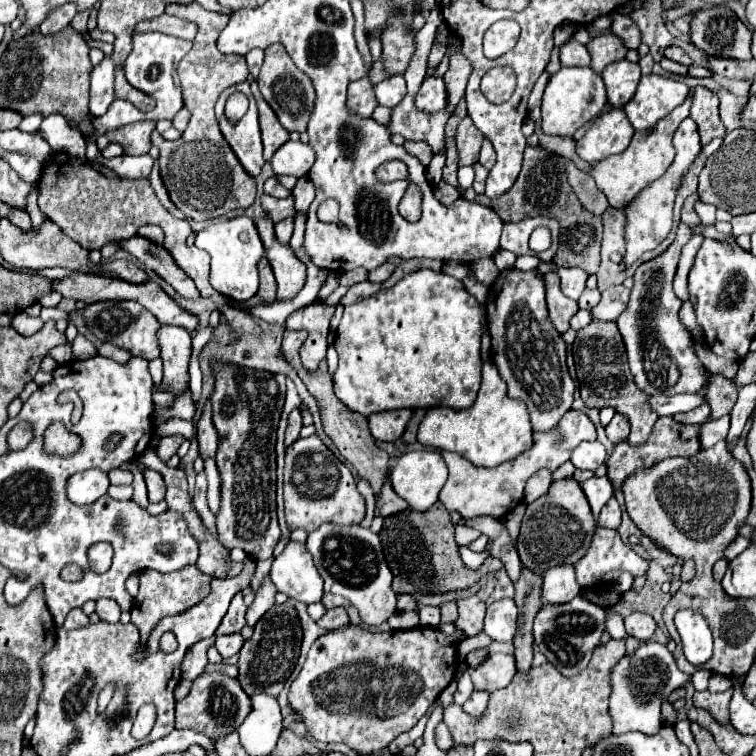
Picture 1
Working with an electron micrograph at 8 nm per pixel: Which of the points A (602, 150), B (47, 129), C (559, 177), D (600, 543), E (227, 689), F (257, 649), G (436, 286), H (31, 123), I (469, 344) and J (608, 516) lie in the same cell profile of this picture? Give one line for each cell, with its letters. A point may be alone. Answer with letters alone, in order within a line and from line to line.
A
B
C
D
E
F
G I
H
J

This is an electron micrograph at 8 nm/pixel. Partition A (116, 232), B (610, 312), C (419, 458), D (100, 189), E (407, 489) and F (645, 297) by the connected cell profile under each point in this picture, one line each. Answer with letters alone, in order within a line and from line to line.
A D
B
C E
F

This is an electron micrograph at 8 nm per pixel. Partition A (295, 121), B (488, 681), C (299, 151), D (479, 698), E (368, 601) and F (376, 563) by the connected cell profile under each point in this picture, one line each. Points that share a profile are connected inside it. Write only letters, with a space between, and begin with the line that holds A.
A
B
C
D
E F

